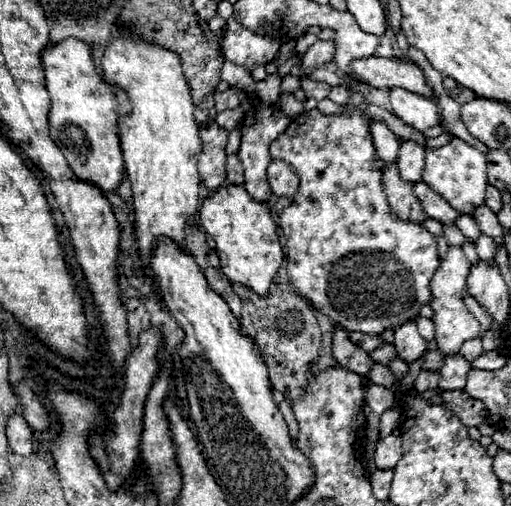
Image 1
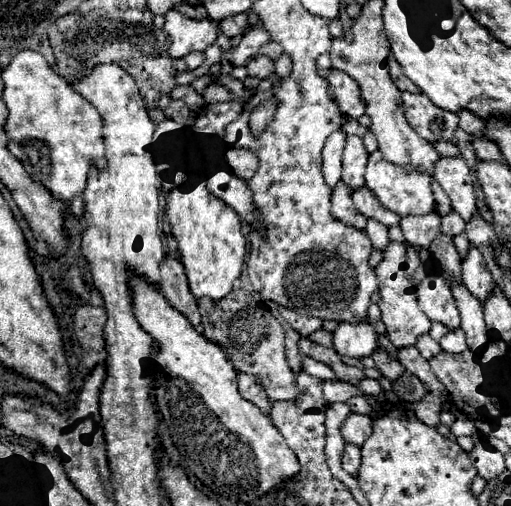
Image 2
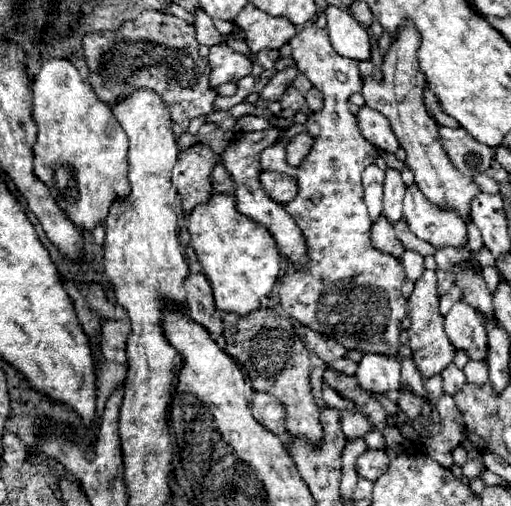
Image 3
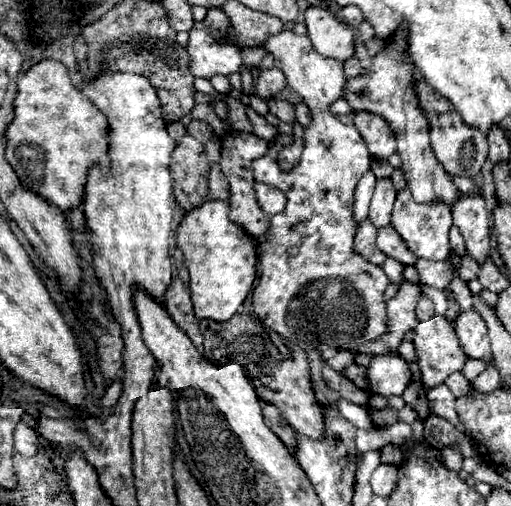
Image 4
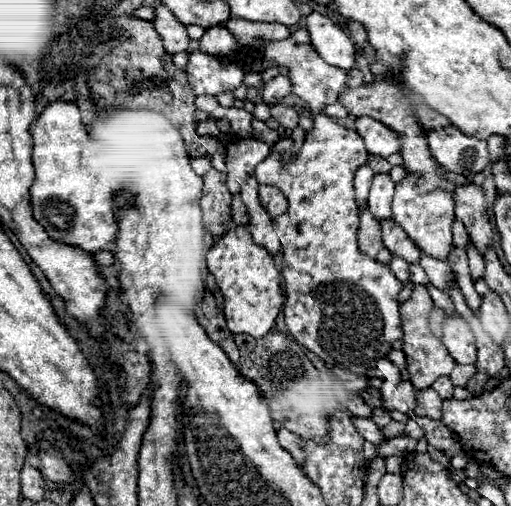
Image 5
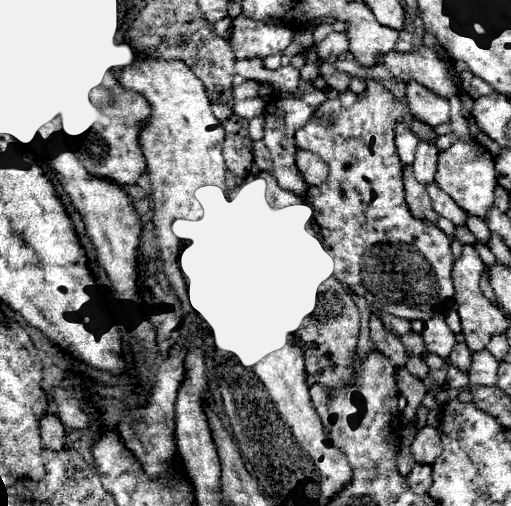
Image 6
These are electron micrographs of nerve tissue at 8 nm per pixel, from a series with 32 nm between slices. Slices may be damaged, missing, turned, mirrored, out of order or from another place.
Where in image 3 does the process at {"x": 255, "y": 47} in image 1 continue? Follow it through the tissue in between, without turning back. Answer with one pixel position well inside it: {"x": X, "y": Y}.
{"x": 228, "y": 67}

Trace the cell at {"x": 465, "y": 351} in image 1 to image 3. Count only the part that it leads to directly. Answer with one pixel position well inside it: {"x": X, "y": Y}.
{"x": 454, "y": 380}

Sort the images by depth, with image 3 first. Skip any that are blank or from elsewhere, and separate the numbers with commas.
3, 2, 4, 5, 6, 1

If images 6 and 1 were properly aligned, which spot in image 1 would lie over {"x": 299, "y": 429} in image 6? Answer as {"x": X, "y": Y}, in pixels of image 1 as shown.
{"x": 268, "y": 438}

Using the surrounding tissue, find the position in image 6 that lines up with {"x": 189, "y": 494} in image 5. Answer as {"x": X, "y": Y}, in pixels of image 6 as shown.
{"x": 231, "y": 447}

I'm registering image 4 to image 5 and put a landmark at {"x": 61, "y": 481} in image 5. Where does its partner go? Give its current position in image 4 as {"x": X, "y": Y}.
{"x": 54, "y": 438}

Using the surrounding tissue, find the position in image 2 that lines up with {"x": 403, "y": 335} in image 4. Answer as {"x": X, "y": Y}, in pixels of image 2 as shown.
{"x": 368, "y": 300}

